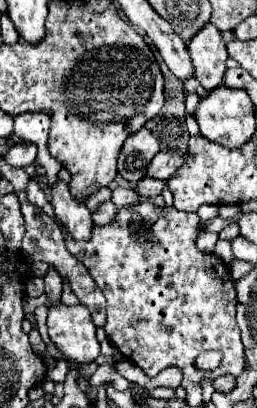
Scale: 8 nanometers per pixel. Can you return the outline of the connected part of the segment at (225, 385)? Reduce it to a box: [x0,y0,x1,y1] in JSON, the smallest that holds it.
[213,376,235,392]

